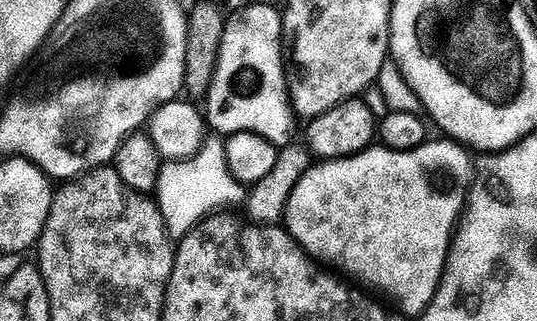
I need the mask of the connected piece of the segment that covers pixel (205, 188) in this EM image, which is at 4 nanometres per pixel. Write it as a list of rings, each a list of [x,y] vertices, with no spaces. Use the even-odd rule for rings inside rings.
[[[205,149],[200,152],[200,160],[203,159],[204,165],[200,167],[200,174],[197,173],[196,158],[188,159],[188,161],[178,162],[166,162],[160,166],[160,171],[157,174],[157,182],[155,188],[155,202],[159,208],[159,214],[162,215],[164,220],[169,221],[169,224],[164,226],[164,232],[169,237],[173,237],[174,234],[184,232],[188,223],[186,219],[181,215],[175,215],[181,210],[188,211],[187,215],[192,221],[202,220],[207,214],[212,212],[212,209],[218,208],[219,203],[225,201],[229,197],[229,183],[231,184],[230,178],[217,171],[211,171],[208,173],[208,167],[212,165],[213,161],[218,160],[219,153],[215,150]],[[211,207],[213,207],[211,209]],[[172,217],[172,219],[170,219]]]

